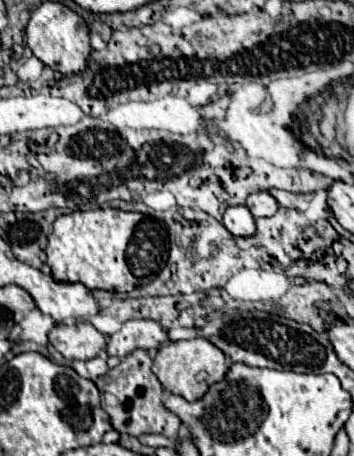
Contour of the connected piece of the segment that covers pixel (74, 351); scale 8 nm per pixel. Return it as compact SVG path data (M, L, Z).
M61 323L49 333L49 343L65 359L89 361L107 347L107 335L97 331L91 323L75 323L75 325Z

